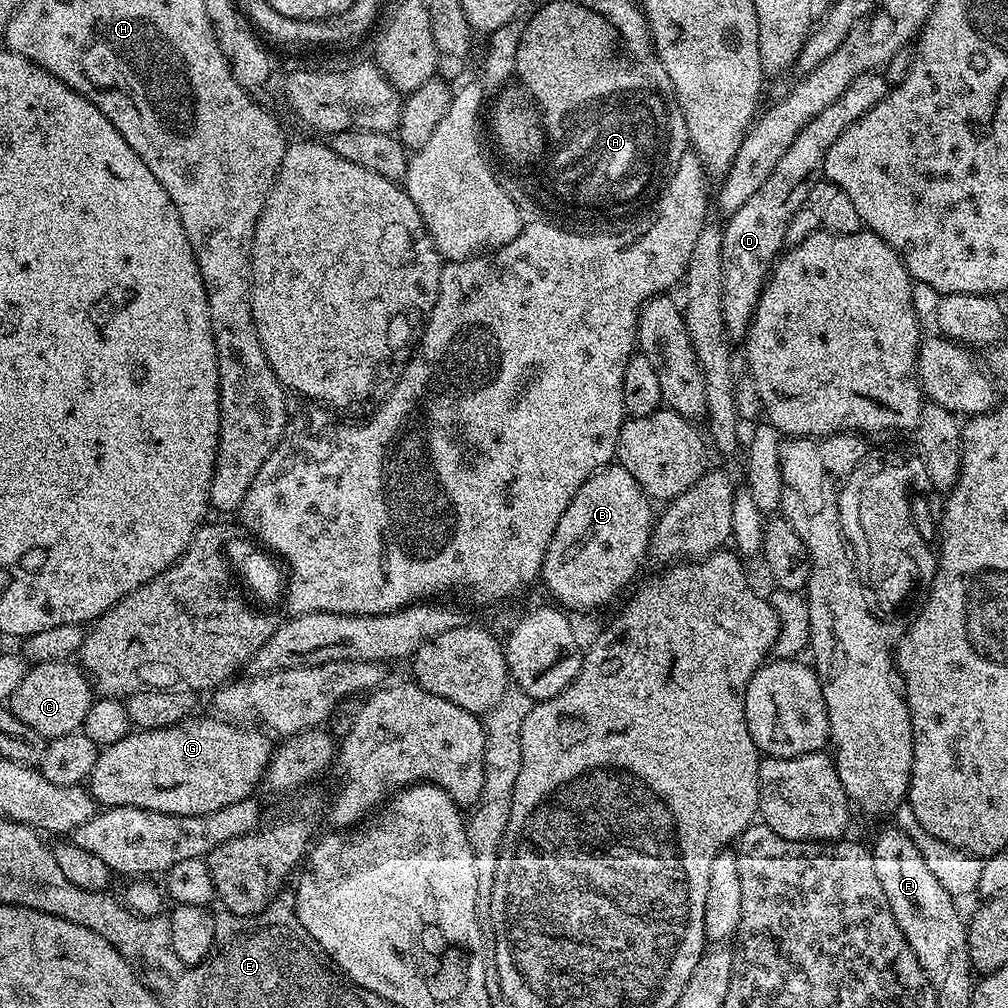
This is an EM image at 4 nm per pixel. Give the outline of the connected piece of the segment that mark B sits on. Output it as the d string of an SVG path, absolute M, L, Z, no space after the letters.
M619 466L601 468L580 487L570 506L566 506L566 514L558 518L558 526L550 538L544 559L542 584L544 580L557 605L565 609L600 608L635 578L640 563L646 560L648 542L652 538L654 511L651 506L649 496L640 489L638 482L634 482L627 470Z

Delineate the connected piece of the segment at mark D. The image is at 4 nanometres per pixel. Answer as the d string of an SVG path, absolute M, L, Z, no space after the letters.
M880 70L858 74L858 78L854 78L854 82L850 82L850 86L846 86L846 90L842 90L842 94L838 94L838 98L826 106L822 114L814 117L798 134L798 138L794 138L790 150L782 154L782 162L774 166L774 174L766 178L762 190L757 190L746 206L741 206L735 214L727 217L722 238L724 325L733 341L740 342L747 337L769 271L785 251L784 239L788 236L788 227L796 211L807 205L811 188L824 176L824 163L830 146L834 146L834 142L838 142L838 138L850 130L858 118L862 118L874 105L882 102L882 98L888 96L890 83L884 74Z

